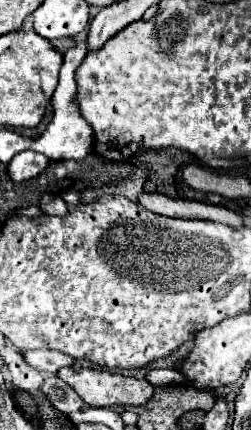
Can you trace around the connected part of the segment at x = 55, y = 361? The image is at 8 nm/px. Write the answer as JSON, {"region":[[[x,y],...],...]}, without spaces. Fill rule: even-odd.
{"region":[[[28,350],[24,352],[28,364],[32,364],[36,370],[42,372],[52,372],[56,374],[58,368],[62,366],[72,366],[76,360],[64,352],[56,352],[56,350]]]}

